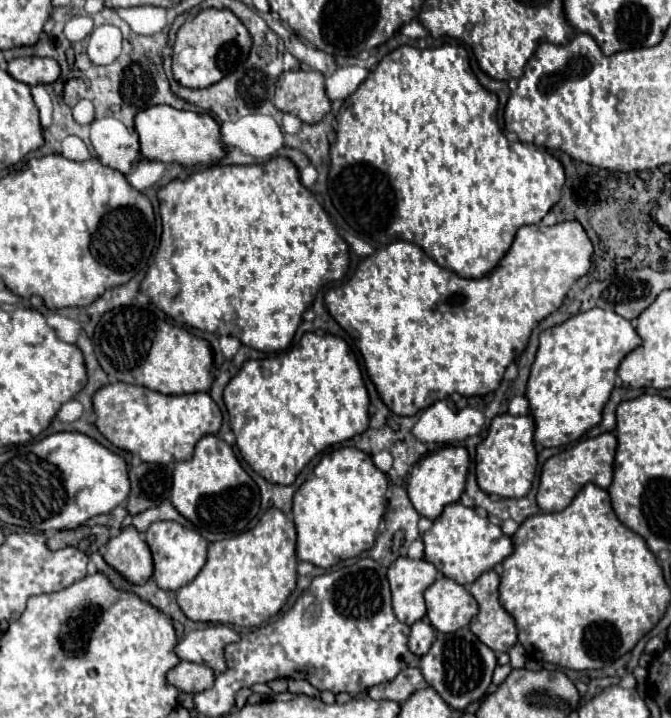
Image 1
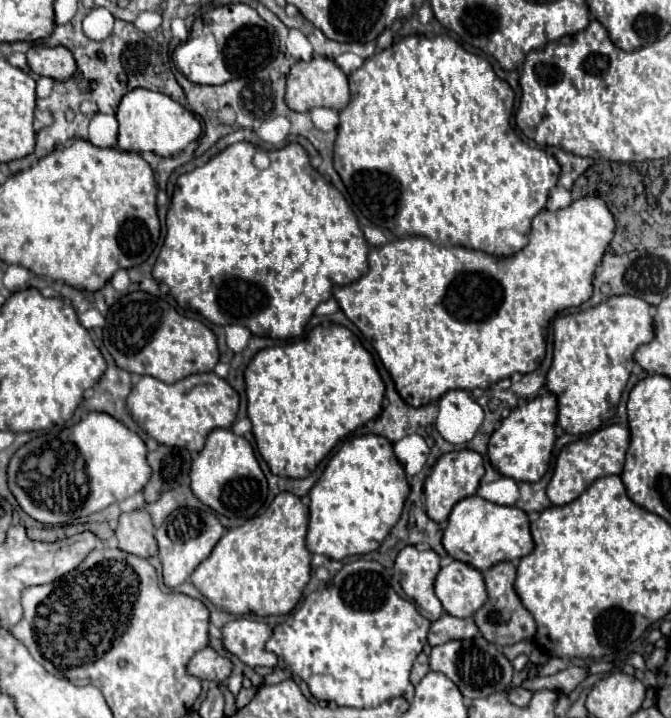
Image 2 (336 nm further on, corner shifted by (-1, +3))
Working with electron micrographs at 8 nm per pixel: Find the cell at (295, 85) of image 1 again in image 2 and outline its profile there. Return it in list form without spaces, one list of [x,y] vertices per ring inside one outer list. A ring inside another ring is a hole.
[[[316,57],[312,61],[298,61],[286,79],[286,103],[292,111],[310,111],[314,107],[330,107],[330,109],[344,109],[350,101],[350,89],[348,89],[348,77],[334,65],[334,61]]]

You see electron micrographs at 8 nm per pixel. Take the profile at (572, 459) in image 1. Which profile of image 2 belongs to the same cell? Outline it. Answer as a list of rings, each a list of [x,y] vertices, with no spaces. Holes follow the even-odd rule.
[[[608,425],[604,429],[594,431],[588,437],[582,437],[574,443],[568,443],[556,461],[556,471],[552,475],[552,481],[548,485],[548,499],[554,505],[566,505],[582,495],[596,479],[606,475],[620,475],[624,469],[624,457],[630,443],[630,431],[624,425]]]

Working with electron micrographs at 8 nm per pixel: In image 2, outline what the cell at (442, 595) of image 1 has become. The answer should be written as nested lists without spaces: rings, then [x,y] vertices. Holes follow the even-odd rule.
[[[452,561],[440,569],[434,591],[444,611],[454,617],[470,617],[486,603],[482,573],[462,561]]]

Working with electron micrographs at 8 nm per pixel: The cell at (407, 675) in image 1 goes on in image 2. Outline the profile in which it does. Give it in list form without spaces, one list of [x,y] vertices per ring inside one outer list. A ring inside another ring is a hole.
[[[420,653],[420,655],[416,657],[416,661],[414,661],[414,667],[412,667],[412,675],[410,675],[412,685],[418,685],[418,683],[420,683],[420,679],[422,679],[428,671],[430,671],[428,657],[426,657],[426,653]]]

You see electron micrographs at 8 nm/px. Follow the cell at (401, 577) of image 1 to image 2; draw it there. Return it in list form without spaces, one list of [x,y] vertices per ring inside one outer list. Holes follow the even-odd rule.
[[[408,545],[398,553],[394,571],[400,573],[400,583],[408,599],[412,599],[432,621],[442,617],[442,603],[434,595],[434,579],[440,571],[438,553],[432,549],[420,551],[418,547]]]

